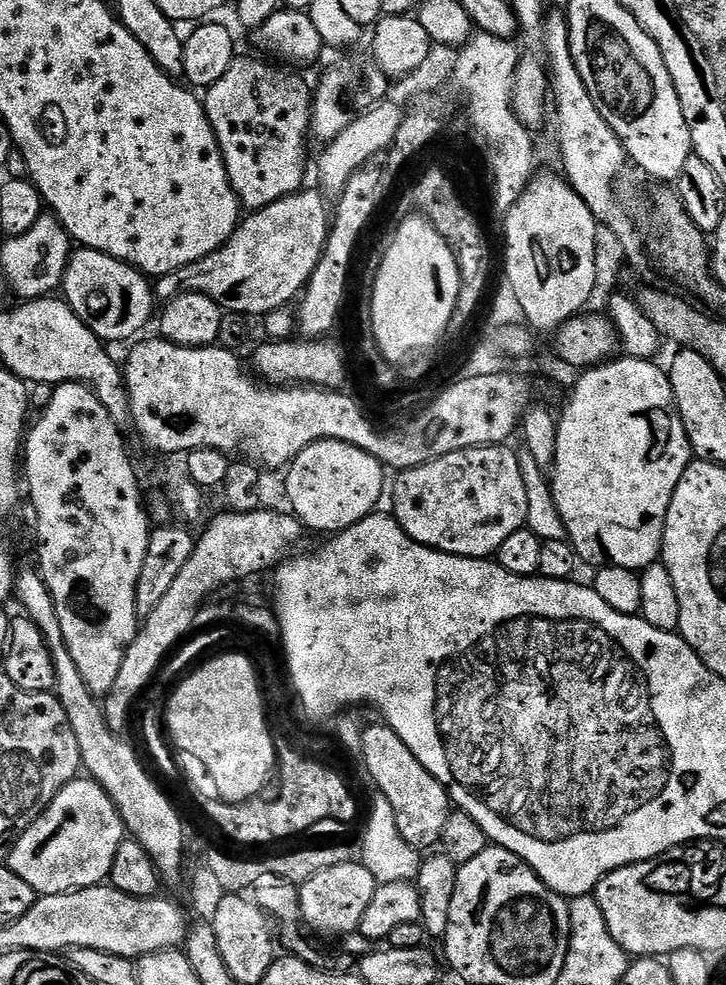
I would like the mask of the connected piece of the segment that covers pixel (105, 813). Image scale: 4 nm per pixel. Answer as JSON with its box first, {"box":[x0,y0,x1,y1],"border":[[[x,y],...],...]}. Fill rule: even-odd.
{"box":[6,778,126,896],"border":[[[77,778],[67,784],[37,820],[16,837],[6,867],[30,882],[40,896],[77,892],[111,877],[114,854],[126,839],[116,804],[97,780]]]}

